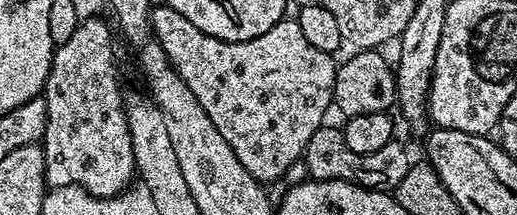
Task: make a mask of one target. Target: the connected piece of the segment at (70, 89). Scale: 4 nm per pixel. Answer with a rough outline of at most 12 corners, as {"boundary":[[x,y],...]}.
{"boundary":[[103,17],[51,56],[48,188],[99,199],[137,168]]}

